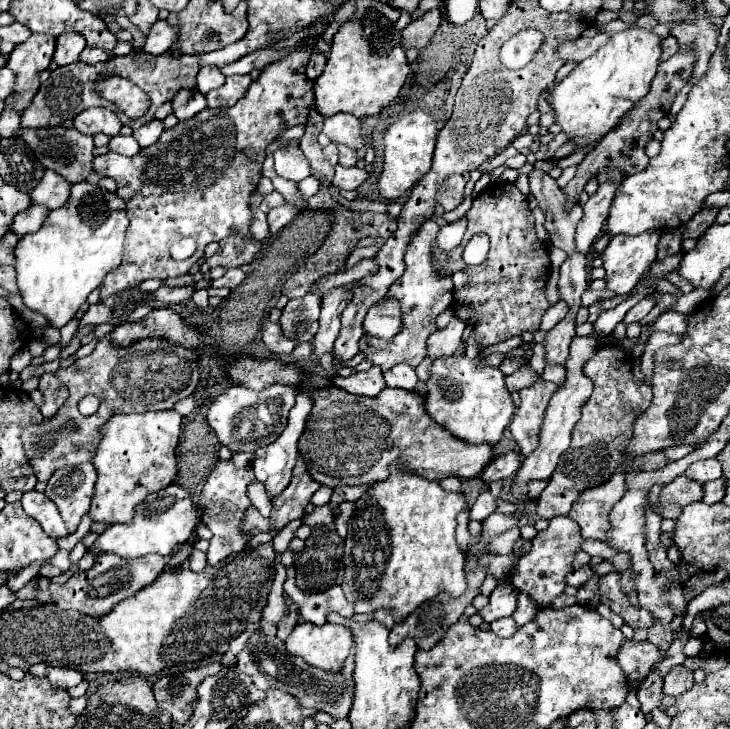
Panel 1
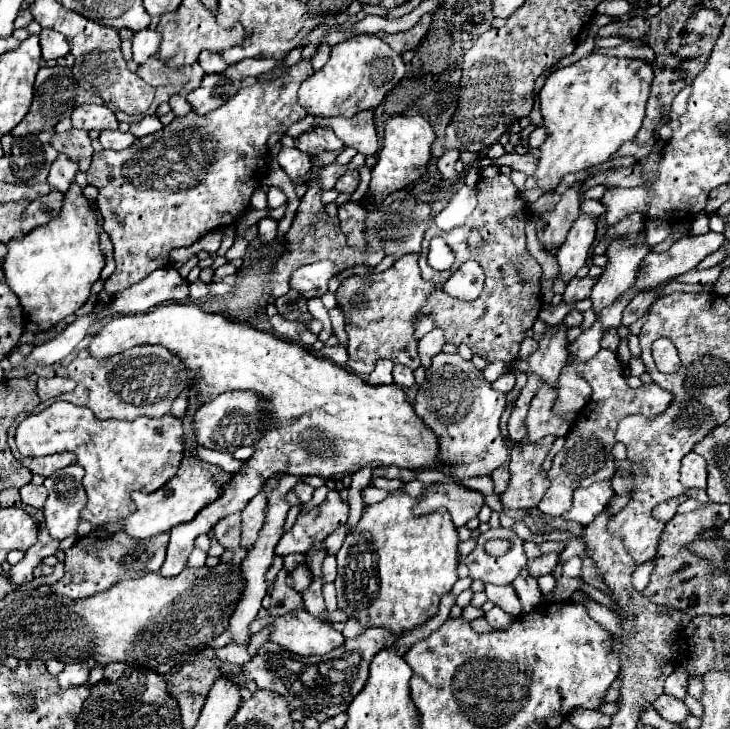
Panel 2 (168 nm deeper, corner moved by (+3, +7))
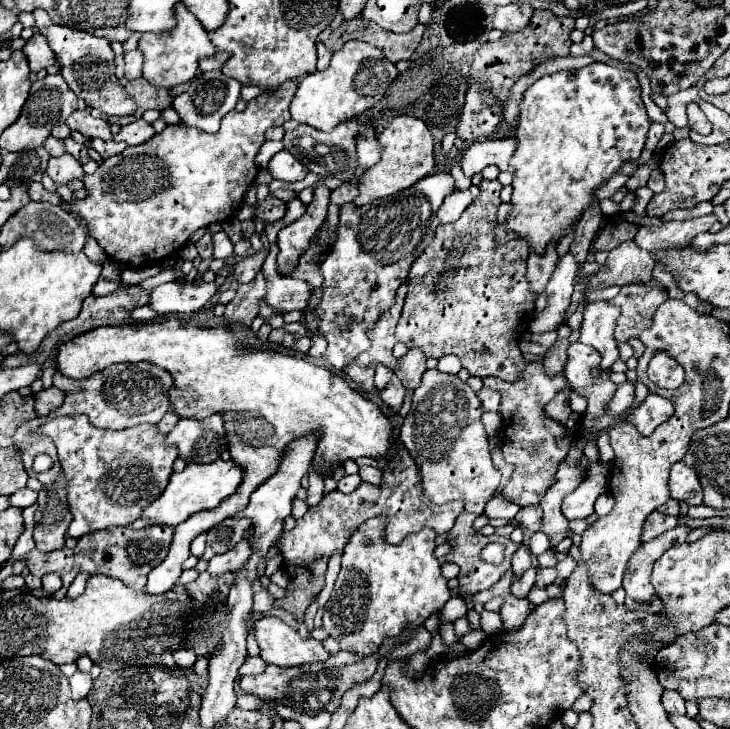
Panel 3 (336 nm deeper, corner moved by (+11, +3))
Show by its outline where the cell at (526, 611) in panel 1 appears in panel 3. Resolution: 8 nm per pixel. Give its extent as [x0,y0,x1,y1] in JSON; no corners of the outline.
[511,545,533,581]

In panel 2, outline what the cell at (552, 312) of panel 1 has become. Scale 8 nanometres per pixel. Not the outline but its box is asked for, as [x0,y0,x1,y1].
[563,277,595,301]

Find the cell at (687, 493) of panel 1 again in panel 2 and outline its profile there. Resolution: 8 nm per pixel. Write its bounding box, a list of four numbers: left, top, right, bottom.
[653,493,687,523]

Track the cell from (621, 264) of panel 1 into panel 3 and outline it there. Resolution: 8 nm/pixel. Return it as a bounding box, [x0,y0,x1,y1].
[579,301,619,375]

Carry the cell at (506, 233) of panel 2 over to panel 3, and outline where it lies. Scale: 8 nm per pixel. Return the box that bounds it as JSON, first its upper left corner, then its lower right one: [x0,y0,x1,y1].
[395,181,535,381]

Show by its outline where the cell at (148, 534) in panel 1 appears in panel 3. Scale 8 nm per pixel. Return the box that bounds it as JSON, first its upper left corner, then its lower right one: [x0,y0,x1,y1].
[145,459,243,527]

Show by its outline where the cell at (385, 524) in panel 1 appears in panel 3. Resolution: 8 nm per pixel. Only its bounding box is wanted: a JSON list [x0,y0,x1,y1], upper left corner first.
[323,517,451,653]

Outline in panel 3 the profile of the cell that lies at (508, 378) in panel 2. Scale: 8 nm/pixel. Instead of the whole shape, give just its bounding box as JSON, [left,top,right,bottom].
[477,387,501,411]

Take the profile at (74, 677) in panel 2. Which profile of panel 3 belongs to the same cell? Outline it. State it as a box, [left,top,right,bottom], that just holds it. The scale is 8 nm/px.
[71,671,93,699]

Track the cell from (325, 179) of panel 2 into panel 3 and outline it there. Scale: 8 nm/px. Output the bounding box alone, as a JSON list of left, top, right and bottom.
[277,185,329,275]

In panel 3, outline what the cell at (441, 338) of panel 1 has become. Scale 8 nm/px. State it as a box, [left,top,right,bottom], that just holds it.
[395,349,427,389]

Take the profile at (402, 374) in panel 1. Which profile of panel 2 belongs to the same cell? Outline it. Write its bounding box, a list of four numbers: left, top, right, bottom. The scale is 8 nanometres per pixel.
[393,365,415,387]

